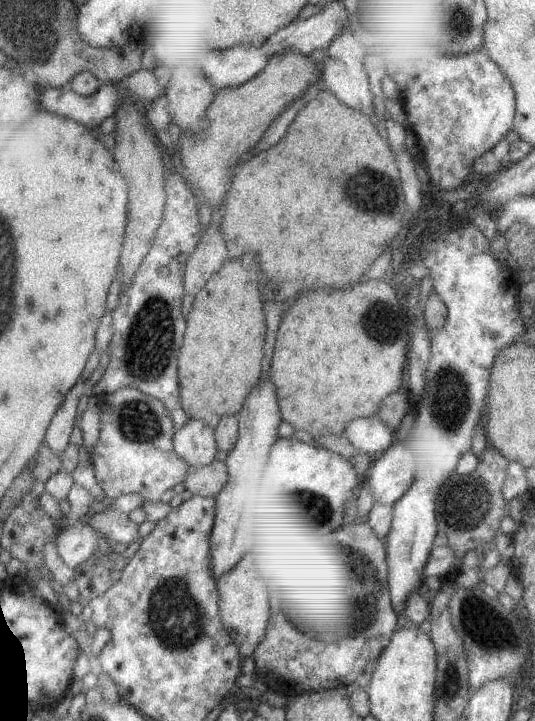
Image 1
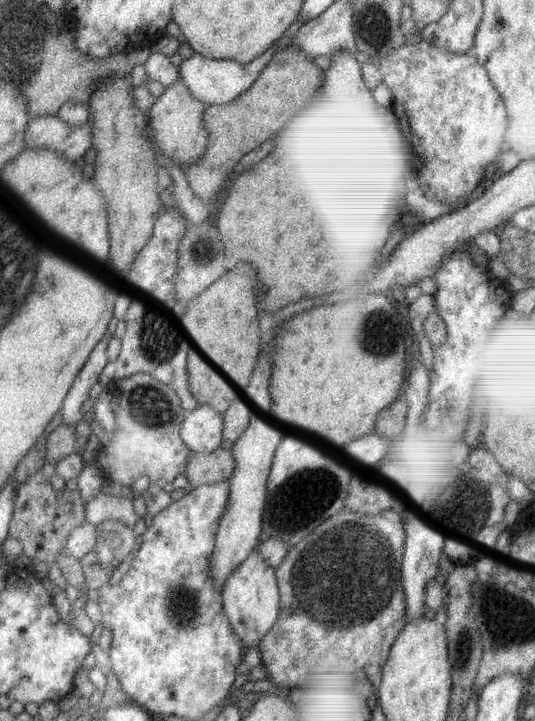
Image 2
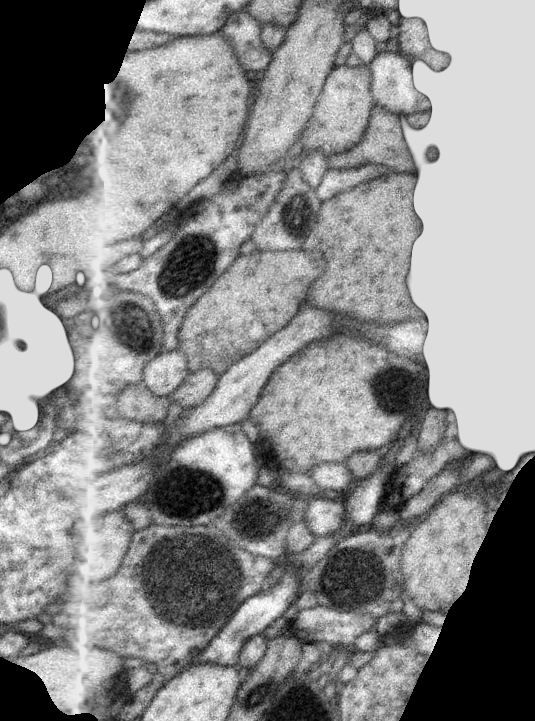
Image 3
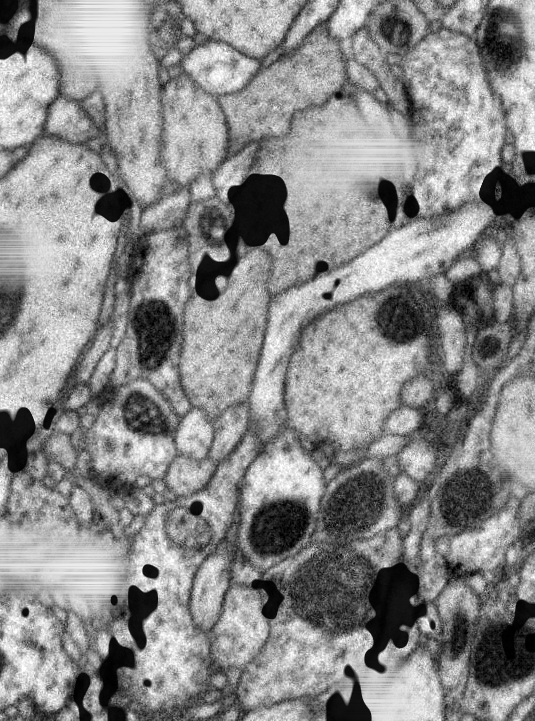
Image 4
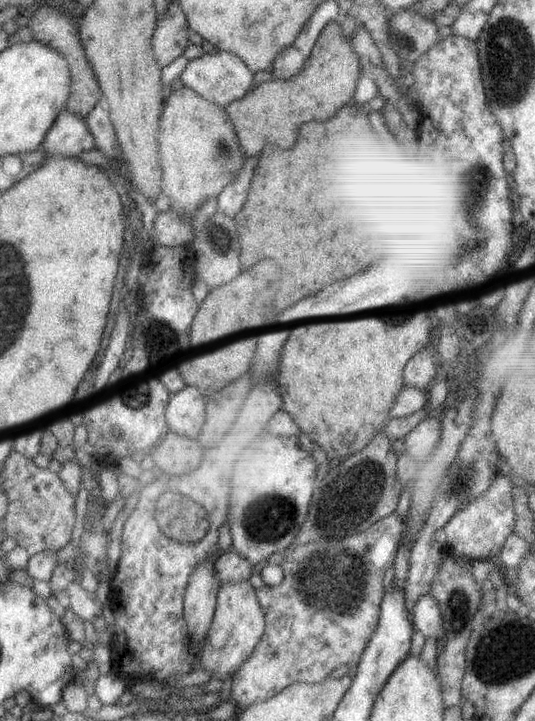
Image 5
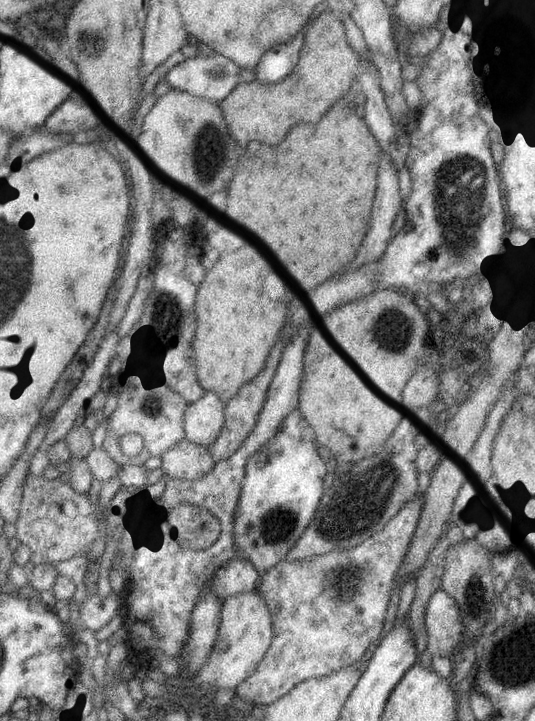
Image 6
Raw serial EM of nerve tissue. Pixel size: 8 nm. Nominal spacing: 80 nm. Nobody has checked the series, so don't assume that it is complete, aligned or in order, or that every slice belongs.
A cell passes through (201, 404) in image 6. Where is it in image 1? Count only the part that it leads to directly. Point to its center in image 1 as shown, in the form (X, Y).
(195, 443)

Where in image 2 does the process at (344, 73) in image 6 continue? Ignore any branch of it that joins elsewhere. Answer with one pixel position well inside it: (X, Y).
(282, 91)

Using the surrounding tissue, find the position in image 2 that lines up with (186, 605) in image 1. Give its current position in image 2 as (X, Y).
(193, 594)

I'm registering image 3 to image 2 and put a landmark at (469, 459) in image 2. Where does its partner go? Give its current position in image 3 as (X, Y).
(385, 544)

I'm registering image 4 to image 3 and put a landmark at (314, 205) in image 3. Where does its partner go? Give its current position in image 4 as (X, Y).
(222, 214)

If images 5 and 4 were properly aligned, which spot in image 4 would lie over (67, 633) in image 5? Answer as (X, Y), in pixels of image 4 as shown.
(70, 642)

